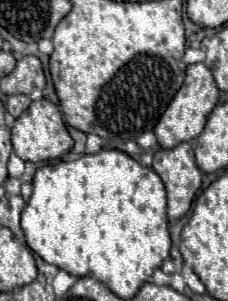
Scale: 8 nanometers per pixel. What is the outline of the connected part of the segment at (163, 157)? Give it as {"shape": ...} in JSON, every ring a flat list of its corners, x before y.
{"shape":[[189,142,171,150,159,150,153,158,153,170,167,188,169,218,183,218,201,188,201,170,195,162,195,152]]}

